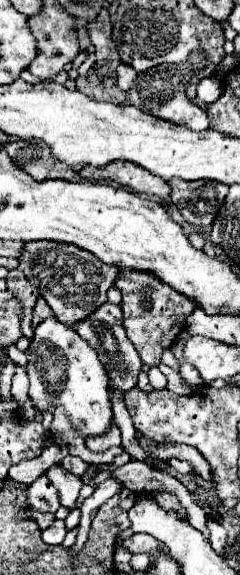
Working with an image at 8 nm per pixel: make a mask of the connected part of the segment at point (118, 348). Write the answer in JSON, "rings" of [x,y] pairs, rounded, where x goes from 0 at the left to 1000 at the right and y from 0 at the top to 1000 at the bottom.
{"rings":[[[425,529],[392,546],[375,546],[375,553],[317,560],[308,574],[408,612],[408,619],[425,623],[425,633],[442,637],[450,650],[458,650],[458,678],[542,678],[567,671],[575,664],[575,650],[592,640],[592,626],[567,612],[567,605],[550,602],[550,595],[533,595],[525,577],[508,570],[508,539],[483,529]]]}

